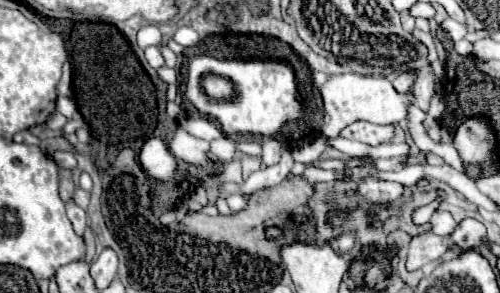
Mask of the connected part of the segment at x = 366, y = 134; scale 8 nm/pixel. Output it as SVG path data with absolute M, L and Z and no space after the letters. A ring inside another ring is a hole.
M353 122L341 130L341 136L349 140L365 142L369 146L379 146L383 142L389 142L395 136L395 126L393 124L381 126L381 124L369 124L369 122Z

